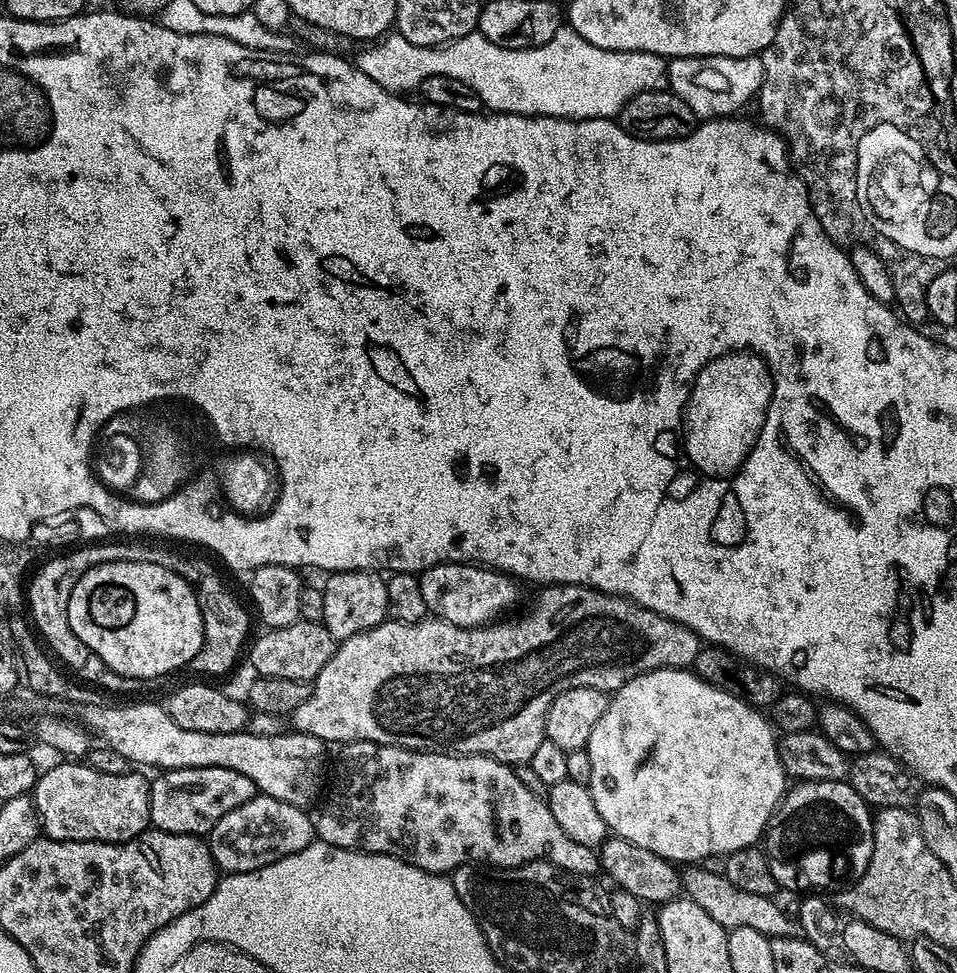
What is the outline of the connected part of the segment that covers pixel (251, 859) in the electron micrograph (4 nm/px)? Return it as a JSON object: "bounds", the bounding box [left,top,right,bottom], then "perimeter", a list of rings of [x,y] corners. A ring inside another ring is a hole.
{"bounds":[206,794,314,874],"perimeter":[[[257,794],[250,802],[238,806],[238,810],[230,810],[230,814],[223,816],[206,837],[217,869],[224,874],[252,872],[290,854],[298,854],[298,850],[314,840],[314,820],[308,815],[305,809],[263,794]]]}

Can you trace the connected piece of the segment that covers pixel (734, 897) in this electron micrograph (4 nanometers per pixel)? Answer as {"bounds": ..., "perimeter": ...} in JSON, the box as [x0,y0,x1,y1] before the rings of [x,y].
{"bounds":[682,866,798,937],"perimeter":[[[688,866],[682,872],[682,892],[689,900],[693,900],[718,926],[734,929],[738,926],[750,926],[750,930],[758,930],[758,934],[766,937],[796,936],[798,924],[779,908],[773,897],[762,894],[749,894],[746,890],[738,890],[724,874],[709,874],[703,866]]]}

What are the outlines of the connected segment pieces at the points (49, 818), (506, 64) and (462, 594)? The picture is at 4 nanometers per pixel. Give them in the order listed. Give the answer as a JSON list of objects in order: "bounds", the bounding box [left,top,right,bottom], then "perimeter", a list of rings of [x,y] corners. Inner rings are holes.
[{"bounds":[30,762,152,844],"perimeter":[[[60,762],[53,768],[48,768],[39,773],[36,778],[36,787],[32,789],[30,795],[36,813],[40,819],[40,827],[43,835],[49,840],[73,840],[74,842],[106,842],[107,844],[124,844],[128,840],[133,840],[135,836],[141,836],[143,832],[149,831],[150,828],[150,794],[152,785],[149,777],[144,777],[140,770],[133,770],[126,774],[102,774],[102,770],[94,770],[86,762]]]},{"bounds":[354,26,668,120],"perimeter":[[[568,26],[560,27],[546,46],[526,50],[494,46],[478,30],[439,48],[414,46],[414,42],[406,42],[399,34],[385,35],[375,46],[365,48],[368,49],[361,51],[354,63],[366,78],[374,78],[387,92],[412,94],[426,78],[442,74],[474,86],[474,94],[478,94],[485,109],[513,112],[515,116],[557,116],[563,120],[616,118],[630,98],[668,88],[665,57],[649,52],[602,50]]]},{"bounds":[419,564,517,628],"perimeter":[[[439,564],[419,573],[419,577],[422,599],[429,613],[459,628],[479,628],[493,623],[508,600],[516,596],[517,585],[511,575],[479,564]]]}]

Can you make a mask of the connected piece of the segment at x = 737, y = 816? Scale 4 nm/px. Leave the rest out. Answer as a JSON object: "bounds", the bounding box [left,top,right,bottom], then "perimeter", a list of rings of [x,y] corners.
{"bounds":[587,668,786,866],"perimeter":[[[663,668],[647,672],[623,684],[617,692],[611,693],[606,714],[602,714],[602,718],[598,718],[594,725],[587,750],[590,754],[590,782],[587,786],[594,798],[594,806],[598,806],[598,814],[602,814],[608,829],[615,835],[634,842],[634,846],[642,846],[642,850],[650,850],[680,866],[689,862],[703,862],[711,856],[725,857],[734,850],[753,847],[763,837],[768,821],[775,814],[786,791],[778,736],[771,719],[761,709],[752,708],[746,702],[734,698],[734,694],[726,694],[726,690],[710,686],[695,671],[683,668]]]}

